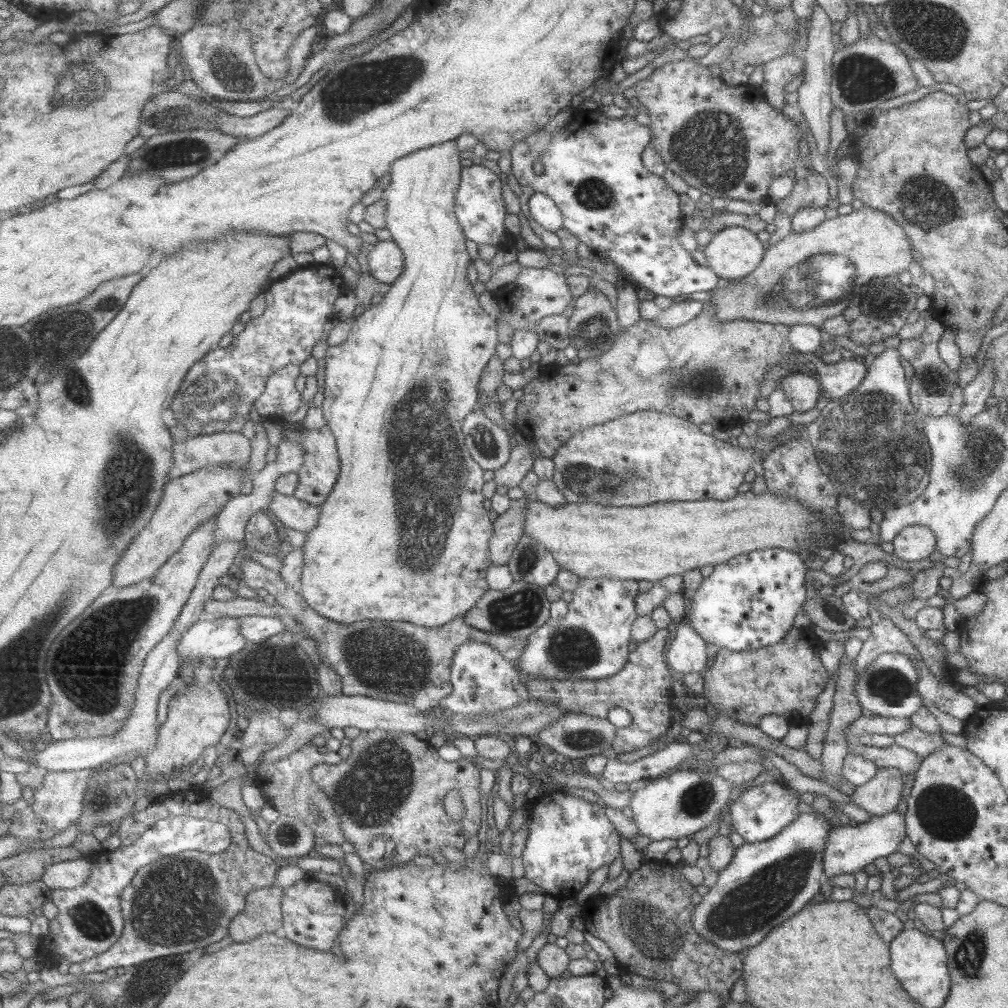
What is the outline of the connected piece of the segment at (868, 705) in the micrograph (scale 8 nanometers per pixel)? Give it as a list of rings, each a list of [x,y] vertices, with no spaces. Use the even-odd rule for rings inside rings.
[[[886,652],[880,654],[860,675],[857,676],[858,682],[855,684],[855,695],[861,708],[870,710],[872,715],[885,717],[909,717],[925,708],[922,697],[916,689],[920,682],[915,664],[911,659],[899,653]]]

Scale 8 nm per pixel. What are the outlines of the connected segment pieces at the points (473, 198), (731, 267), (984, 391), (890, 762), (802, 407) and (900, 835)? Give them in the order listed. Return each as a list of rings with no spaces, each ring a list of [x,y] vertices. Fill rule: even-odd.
[[[476,164],[465,168],[461,190],[458,191],[457,210],[467,236],[478,245],[491,244],[498,249],[515,245],[516,234],[506,227],[507,218],[511,214],[504,198],[502,180],[488,166]]]
[[[731,226],[713,235],[703,249],[708,266],[723,282],[739,281],[761,263],[765,249],[756,237],[756,232],[741,226]]]
[[[985,358],[985,365],[972,383],[963,389],[964,401],[957,415],[962,425],[968,425],[976,416],[976,412],[982,412],[989,408],[991,403],[991,391],[995,376],[990,358]]]
[[[852,740],[849,743],[847,753],[856,753],[856,755],[862,755],[864,759],[868,759],[881,768],[900,768],[903,774],[906,776],[910,773],[916,773],[920,764],[922,764],[923,757],[916,753],[898,746],[896,743],[885,746],[868,746],[859,740]]]
[[[800,370],[782,378],[779,388],[785,393],[798,413],[806,413],[815,408],[820,394],[824,391],[821,389],[819,380],[812,376],[806,376]]]
[[[892,810],[882,816],[871,816],[864,823],[851,823],[833,827],[828,836],[823,853],[823,870],[826,878],[843,874],[855,874],[874,860],[888,857],[899,850],[900,844],[907,838],[905,816],[898,810]]]

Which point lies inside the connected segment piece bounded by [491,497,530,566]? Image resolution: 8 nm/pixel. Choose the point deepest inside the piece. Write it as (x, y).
(510, 528)

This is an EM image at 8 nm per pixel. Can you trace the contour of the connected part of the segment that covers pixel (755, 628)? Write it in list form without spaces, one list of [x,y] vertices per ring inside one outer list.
[[[765,548],[742,553],[724,564],[717,564],[712,574],[704,577],[702,584],[694,593],[692,604],[688,604],[686,621],[698,632],[708,645],[743,652],[758,650],[777,644],[793,627],[798,610],[806,601],[806,572],[808,566],[803,557],[783,548]]]

